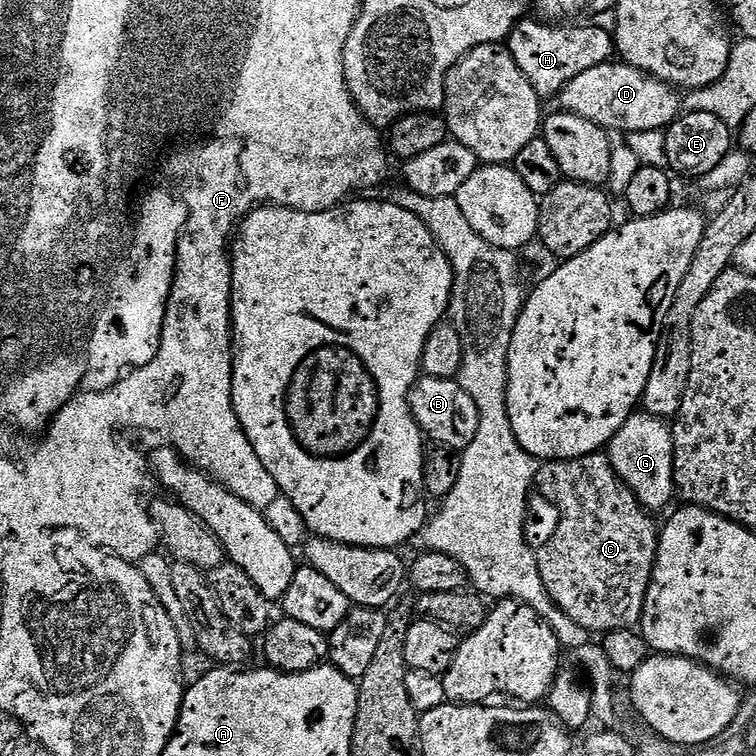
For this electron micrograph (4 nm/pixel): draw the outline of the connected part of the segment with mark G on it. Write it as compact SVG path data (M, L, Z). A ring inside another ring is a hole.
M633 414L614 434L606 449L606 460L620 483L638 498L640 507L656 514L674 500L672 486L672 430L661 417Z

